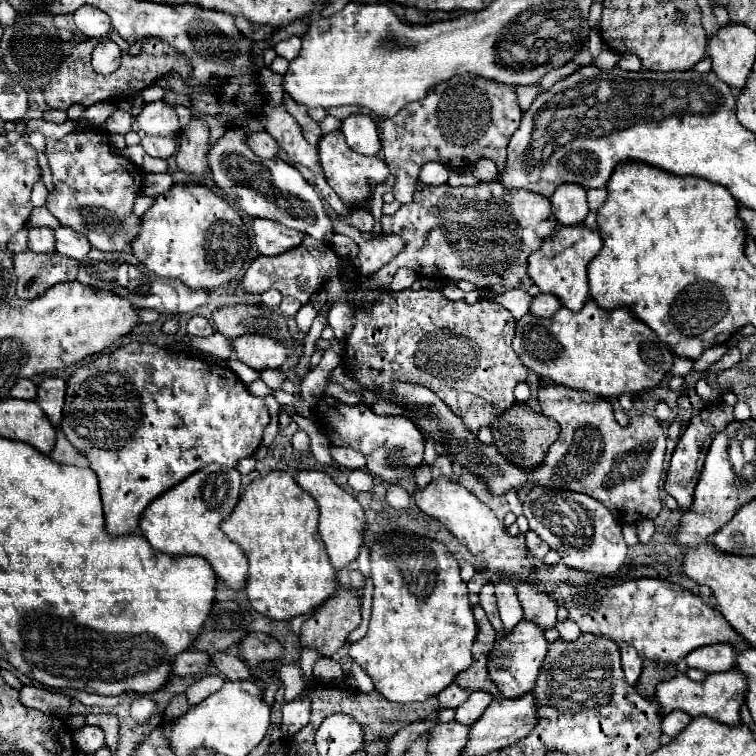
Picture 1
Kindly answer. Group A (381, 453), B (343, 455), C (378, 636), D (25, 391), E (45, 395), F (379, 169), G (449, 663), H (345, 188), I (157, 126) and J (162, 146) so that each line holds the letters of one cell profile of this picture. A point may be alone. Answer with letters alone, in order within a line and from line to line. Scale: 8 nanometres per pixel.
A
B
C G
D
E
F H
I
J

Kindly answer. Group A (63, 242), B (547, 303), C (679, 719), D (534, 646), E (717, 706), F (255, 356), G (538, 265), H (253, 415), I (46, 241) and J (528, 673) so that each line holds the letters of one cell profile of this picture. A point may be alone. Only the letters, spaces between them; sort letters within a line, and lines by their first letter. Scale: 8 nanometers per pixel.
A
B
C
D J
E
F
G
H
I

